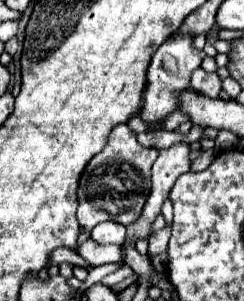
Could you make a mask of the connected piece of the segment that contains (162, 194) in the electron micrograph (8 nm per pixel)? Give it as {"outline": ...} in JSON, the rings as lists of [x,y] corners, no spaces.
{"outline":[[[174,143],[168,149],[160,149],[158,159],[152,165],[152,191],[148,195],[146,207],[140,219],[128,225],[128,237],[136,235],[138,239],[150,235],[150,225],[156,215],[160,215],[162,203],[166,201],[176,179],[190,171],[190,147],[188,143]]]}

